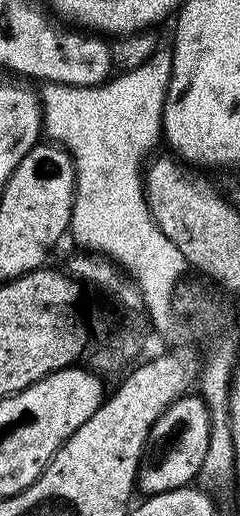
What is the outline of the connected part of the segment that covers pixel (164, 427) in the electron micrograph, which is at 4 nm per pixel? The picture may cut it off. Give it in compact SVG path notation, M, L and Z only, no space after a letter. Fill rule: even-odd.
M184 394L174 400L151 427L143 463L139 466L138 491L143 491L142 495L149 497L174 488L188 487L194 481L191 479L198 477L203 471L205 450L209 448L210 429L209 410L202 396Z

